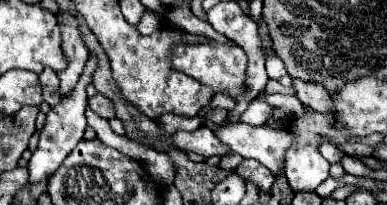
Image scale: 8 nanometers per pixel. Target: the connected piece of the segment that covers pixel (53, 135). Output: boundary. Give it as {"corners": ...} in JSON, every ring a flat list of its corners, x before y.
{"corners":[[89,57,81,79,73,91,73,95,65,97,59,101,59,105,55,105,49,113,47,113,47,121,45,127,39,135,39,147,33,151,33,157,29,159,29,183,39,183,39,181,47,181,53,171,57,171,57,167,61,167,61,163,65,161,65,157,73,151,73,147,83,139,83,129,85,129,85,107,87,107,87,93,85,87,91,83,91,73,97,67,95,59]]}

